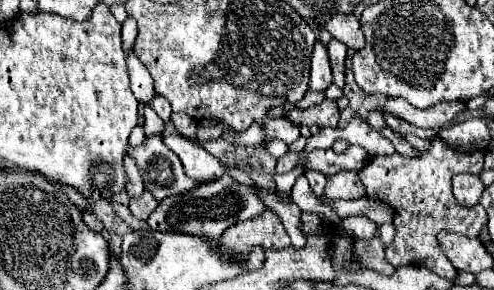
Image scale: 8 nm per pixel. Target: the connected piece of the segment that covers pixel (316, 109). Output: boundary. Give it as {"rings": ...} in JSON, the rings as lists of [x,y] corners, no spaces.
{"rings":[[[323,100],[321,104],[313,104],[309,108],[295,108],[295,110],[289,110],[287,116],[291,122],[295,122],[297,126],[299,124],[305,124],[305,126],[311,126],[311,124],[317,124],[319,128],[323,126],[331,126],[335,128],[337,122],[339,122],[339,108],[333,100]]]}

